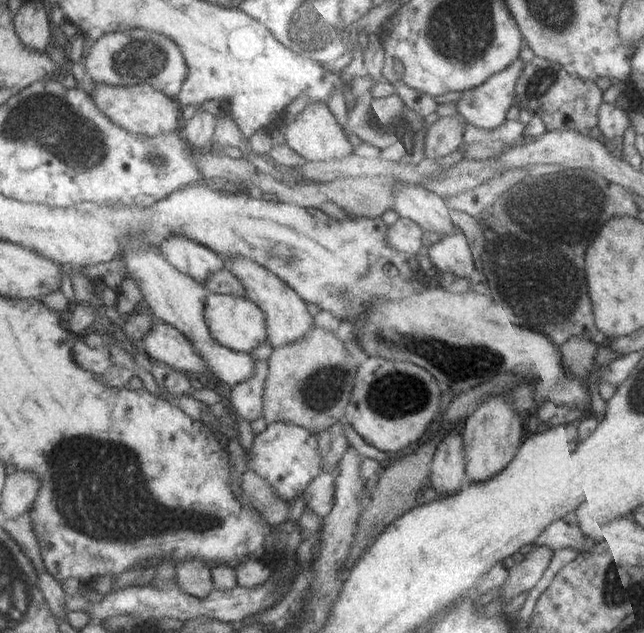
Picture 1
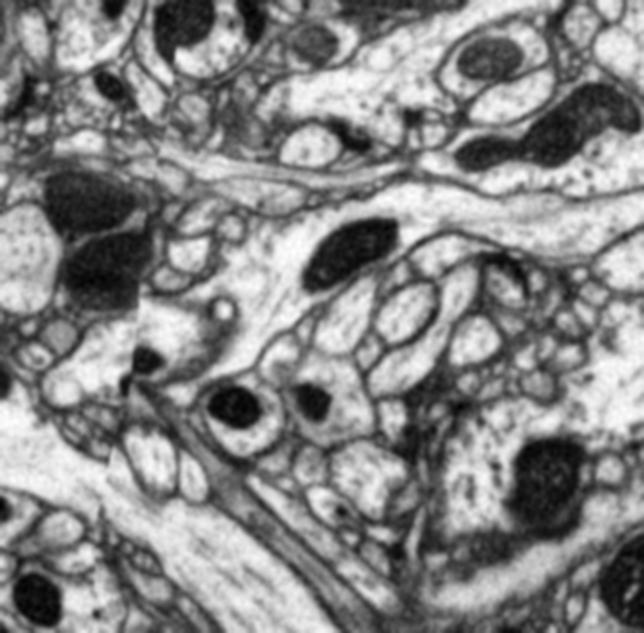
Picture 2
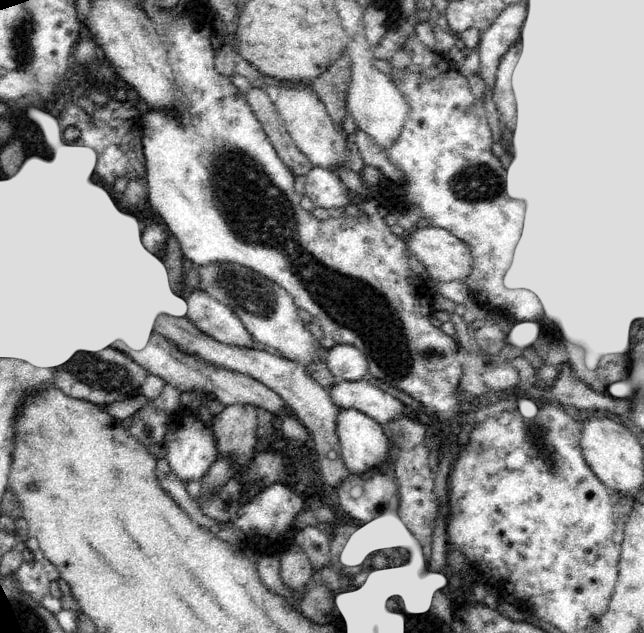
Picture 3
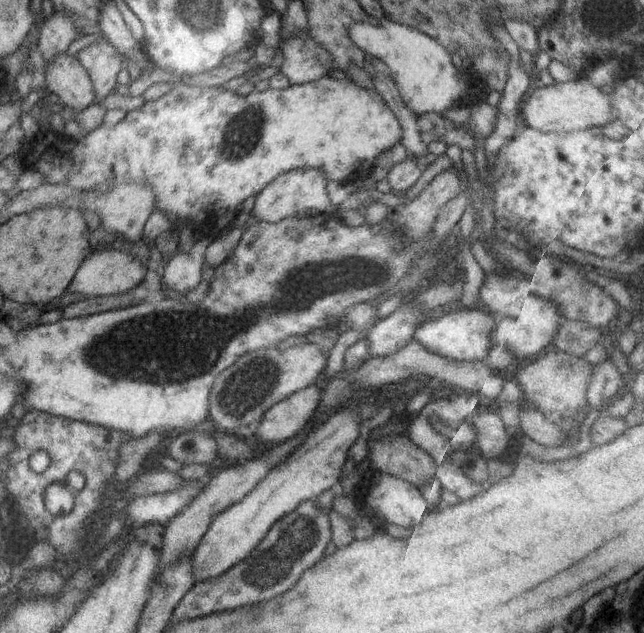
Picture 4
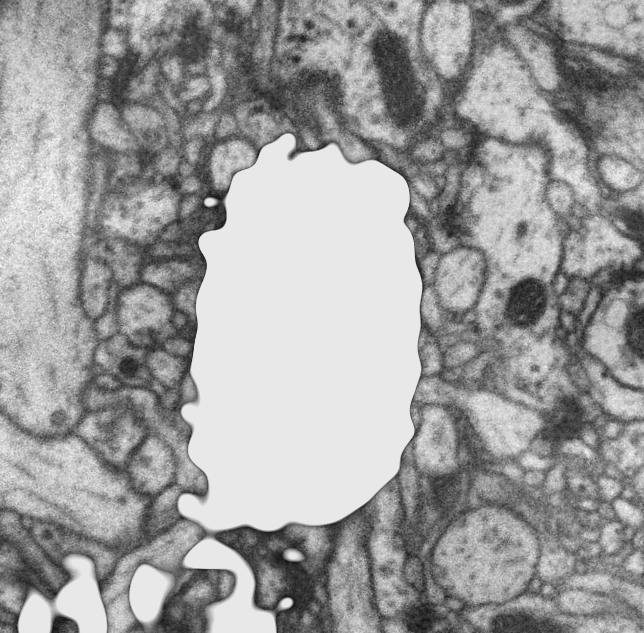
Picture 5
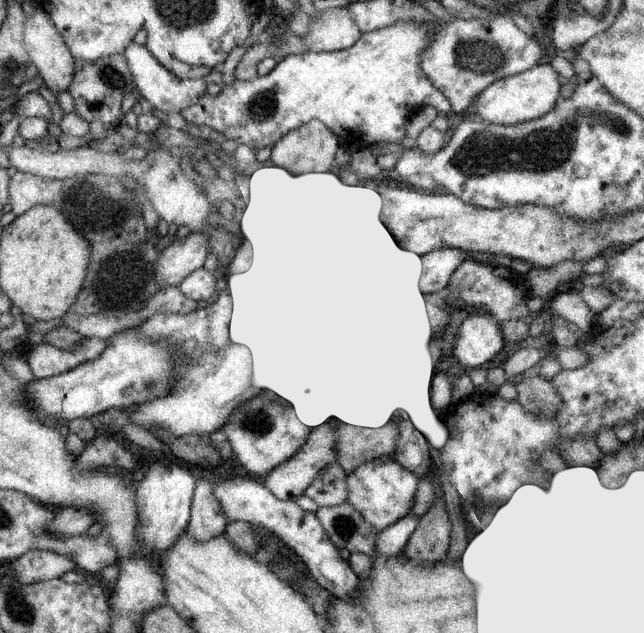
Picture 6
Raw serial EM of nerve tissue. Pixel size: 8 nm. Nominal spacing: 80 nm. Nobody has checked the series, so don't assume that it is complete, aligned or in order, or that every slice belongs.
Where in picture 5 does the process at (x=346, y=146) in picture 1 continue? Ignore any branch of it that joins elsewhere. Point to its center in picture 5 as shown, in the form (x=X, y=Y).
(x=458, y=276)

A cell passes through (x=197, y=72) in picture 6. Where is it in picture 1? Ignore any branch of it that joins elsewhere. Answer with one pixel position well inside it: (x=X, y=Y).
(x=485, y=106)

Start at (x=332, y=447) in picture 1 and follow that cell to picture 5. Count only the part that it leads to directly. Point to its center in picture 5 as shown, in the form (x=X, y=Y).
(x=167, y=369)

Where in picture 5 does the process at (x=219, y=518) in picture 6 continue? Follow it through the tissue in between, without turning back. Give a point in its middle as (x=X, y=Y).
(x=169, y=506)

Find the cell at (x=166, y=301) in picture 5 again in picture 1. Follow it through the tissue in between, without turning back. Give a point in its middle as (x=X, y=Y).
(x=286, y=457)

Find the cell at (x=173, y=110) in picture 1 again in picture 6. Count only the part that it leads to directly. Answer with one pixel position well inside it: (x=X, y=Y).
(x=529, y=96)

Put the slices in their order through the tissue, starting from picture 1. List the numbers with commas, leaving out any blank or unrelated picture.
1, 2, 6, 5, 3, 4

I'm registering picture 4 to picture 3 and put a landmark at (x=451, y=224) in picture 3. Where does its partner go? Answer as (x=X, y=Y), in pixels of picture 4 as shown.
(x=270, y=165)

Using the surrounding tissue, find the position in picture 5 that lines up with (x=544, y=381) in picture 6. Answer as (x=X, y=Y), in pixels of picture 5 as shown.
(x=171, y=126)

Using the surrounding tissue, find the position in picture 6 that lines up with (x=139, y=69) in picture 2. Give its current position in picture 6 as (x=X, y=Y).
(x=148, y=61)

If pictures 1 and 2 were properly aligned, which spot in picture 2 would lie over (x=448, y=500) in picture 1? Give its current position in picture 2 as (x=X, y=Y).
(x=189, y=500)

